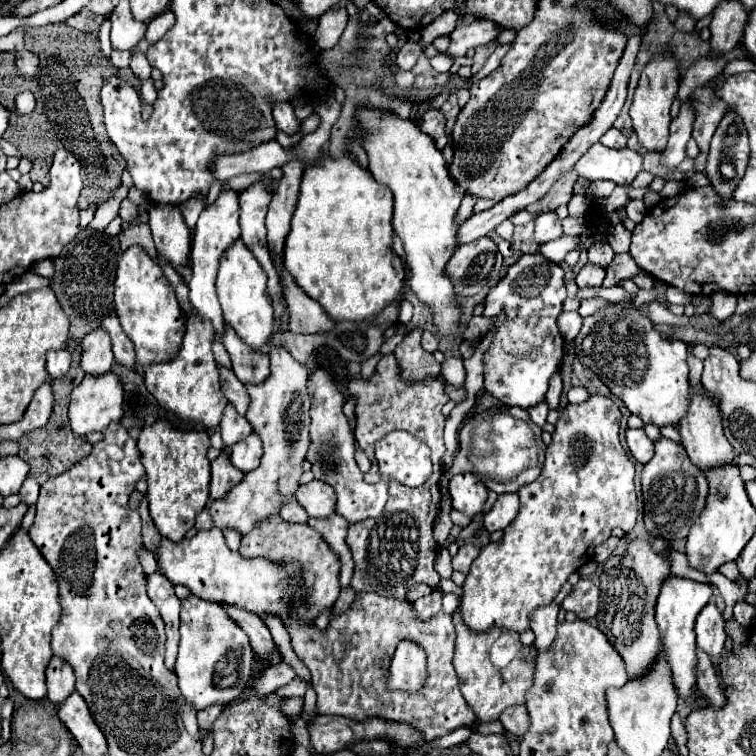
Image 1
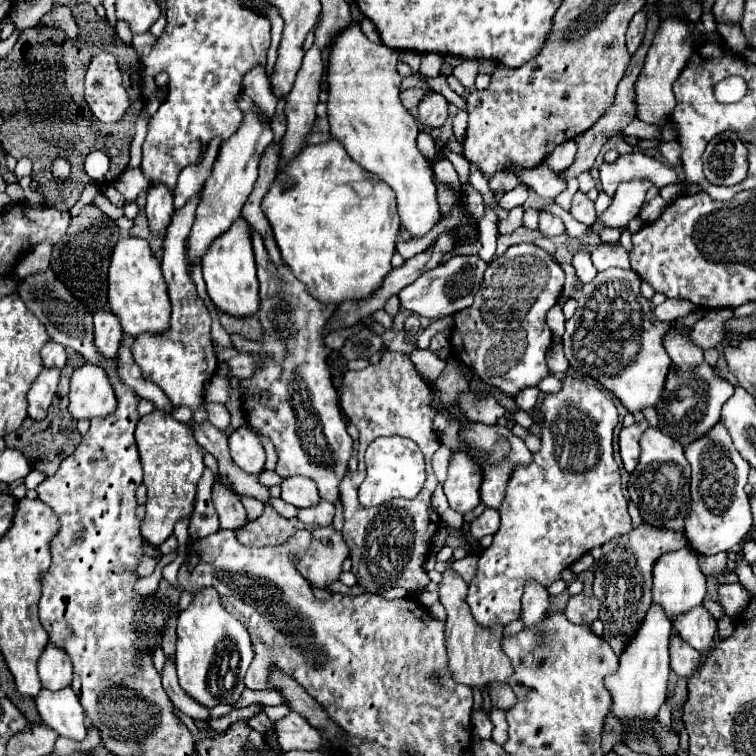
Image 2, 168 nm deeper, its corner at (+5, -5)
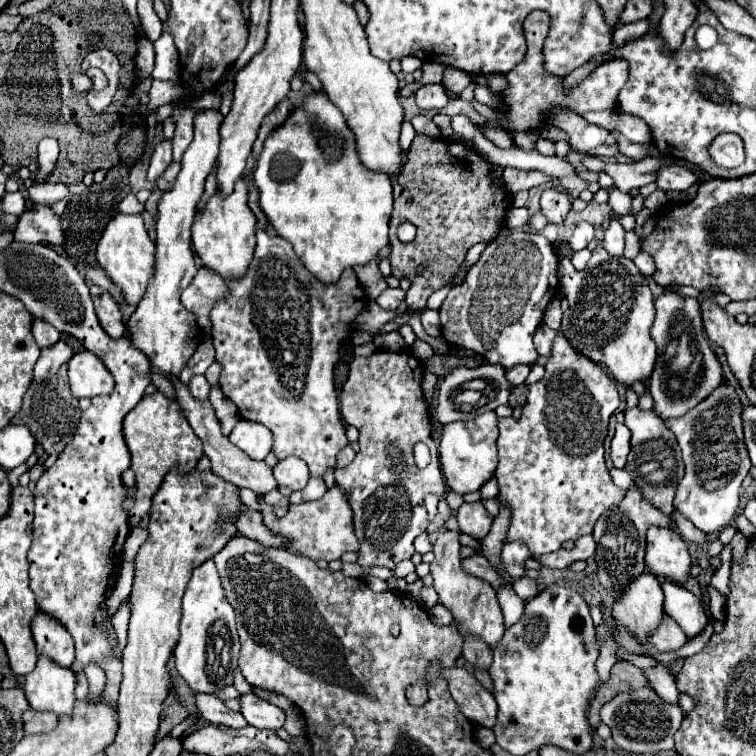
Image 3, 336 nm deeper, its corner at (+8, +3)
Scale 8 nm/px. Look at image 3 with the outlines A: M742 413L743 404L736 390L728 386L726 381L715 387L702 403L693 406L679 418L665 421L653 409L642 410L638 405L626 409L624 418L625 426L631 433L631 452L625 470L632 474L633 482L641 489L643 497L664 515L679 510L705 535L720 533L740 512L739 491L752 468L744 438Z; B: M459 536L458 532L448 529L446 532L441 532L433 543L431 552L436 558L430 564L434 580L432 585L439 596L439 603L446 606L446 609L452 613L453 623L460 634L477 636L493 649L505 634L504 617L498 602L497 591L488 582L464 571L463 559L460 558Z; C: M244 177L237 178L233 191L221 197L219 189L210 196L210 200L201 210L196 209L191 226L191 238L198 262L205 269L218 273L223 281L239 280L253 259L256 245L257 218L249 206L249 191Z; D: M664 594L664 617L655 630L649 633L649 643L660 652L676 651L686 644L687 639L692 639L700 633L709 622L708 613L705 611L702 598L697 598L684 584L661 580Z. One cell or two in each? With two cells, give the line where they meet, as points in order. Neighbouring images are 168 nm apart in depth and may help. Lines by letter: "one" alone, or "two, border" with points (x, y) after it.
A: two, border (665, 421), (679, 447), (684, 466), (673, 496), (672, 504), (675, 509)
B: one
C: one
D: two, border (665, 613), (675, 621), (687, 638)

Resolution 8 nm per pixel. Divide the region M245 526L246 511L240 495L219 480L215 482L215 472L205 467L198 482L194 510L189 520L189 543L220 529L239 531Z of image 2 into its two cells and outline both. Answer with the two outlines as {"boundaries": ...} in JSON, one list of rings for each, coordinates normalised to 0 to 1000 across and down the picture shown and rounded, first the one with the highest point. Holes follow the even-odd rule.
{"boundaries":[[[[271,618],[262,638],[257,675],[250,688],[250,718],[291,701],[288,680],[280,664],[280,644],[283,638],[284,624],[279,619]]],[[[290,635],[282,639],[280,664],[288,680],[291,700],[316,702],[325,696],[325,676],[317,655]]]]}

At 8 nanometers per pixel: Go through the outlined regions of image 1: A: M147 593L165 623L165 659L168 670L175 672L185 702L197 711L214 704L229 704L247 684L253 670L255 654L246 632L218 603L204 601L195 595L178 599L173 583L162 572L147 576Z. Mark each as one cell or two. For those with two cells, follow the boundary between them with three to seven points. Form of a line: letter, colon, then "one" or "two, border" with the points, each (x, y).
A: two, border (181, 600), (178, 614), (179, 639), (174, 664), (175, 671)

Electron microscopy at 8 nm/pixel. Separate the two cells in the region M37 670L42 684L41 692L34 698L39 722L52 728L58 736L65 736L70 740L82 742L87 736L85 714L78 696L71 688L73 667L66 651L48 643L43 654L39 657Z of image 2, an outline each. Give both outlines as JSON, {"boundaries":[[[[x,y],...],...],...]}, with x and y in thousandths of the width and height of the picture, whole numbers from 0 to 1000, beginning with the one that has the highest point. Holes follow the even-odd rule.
{"boundaries":[[[[63,851],[53,866],[49,886],[56,911],[75,915],[94,909],[97,882],[87,861]]],[[[94,909],[75,915],[56,911],[45,923],[50,952],[77,974],[108,981],[115,974],[111,939]]]]}

